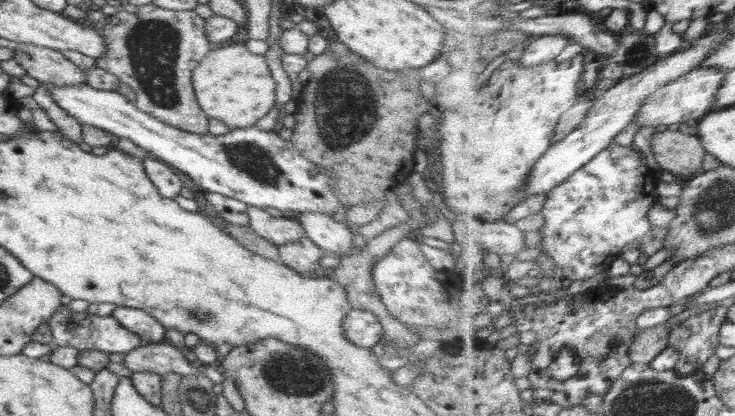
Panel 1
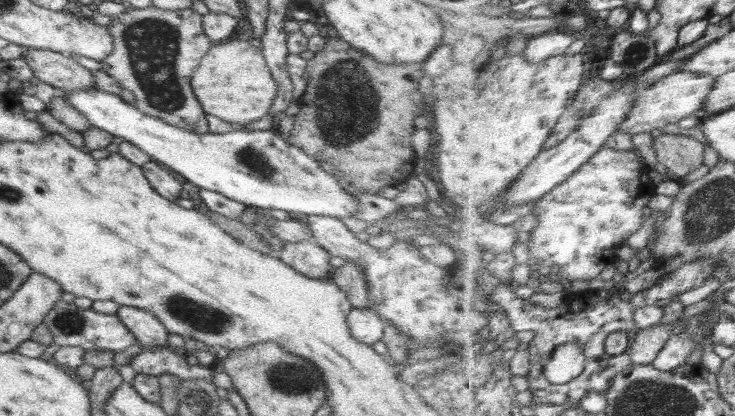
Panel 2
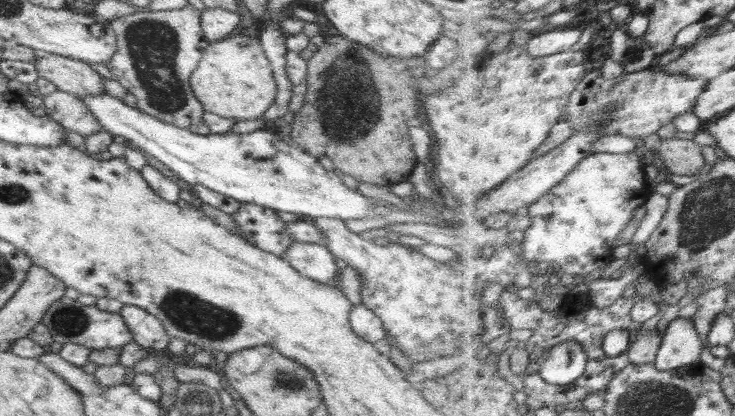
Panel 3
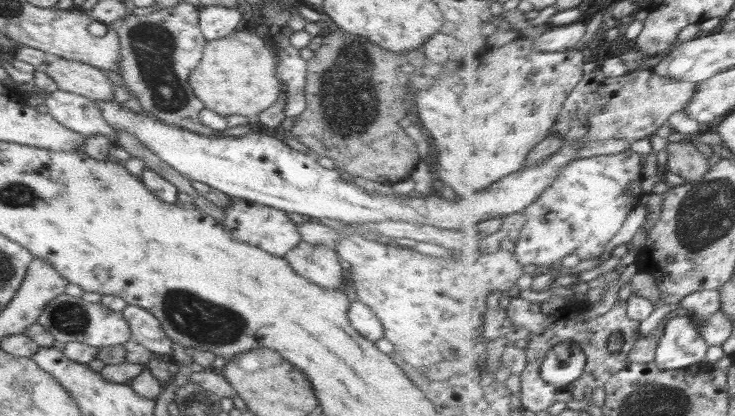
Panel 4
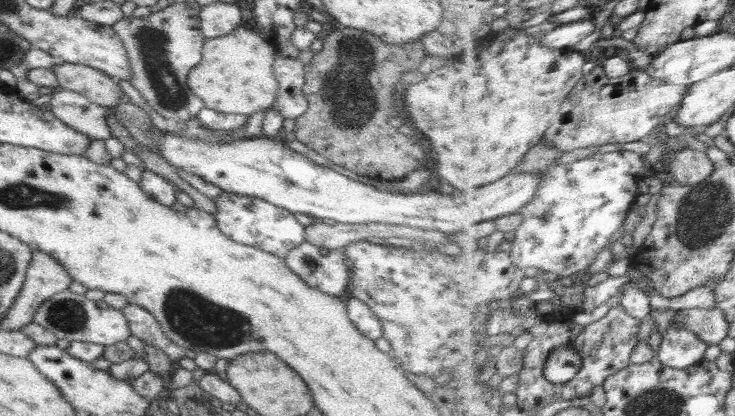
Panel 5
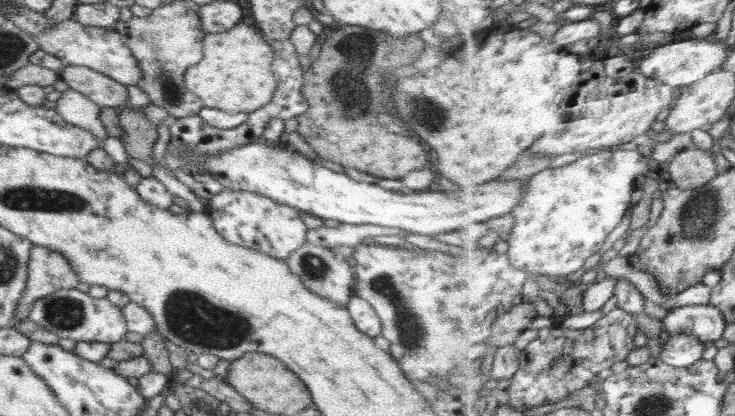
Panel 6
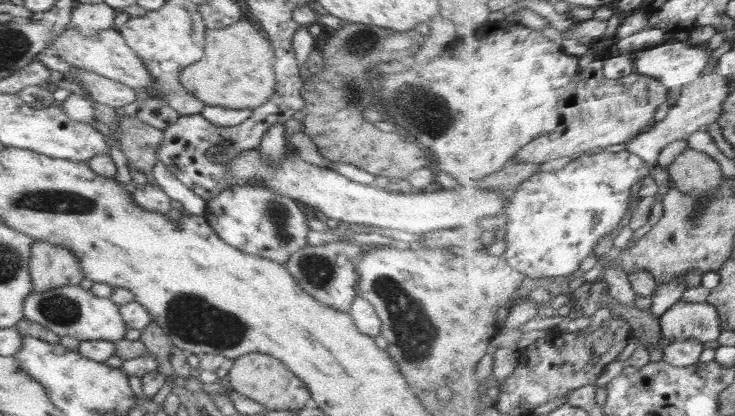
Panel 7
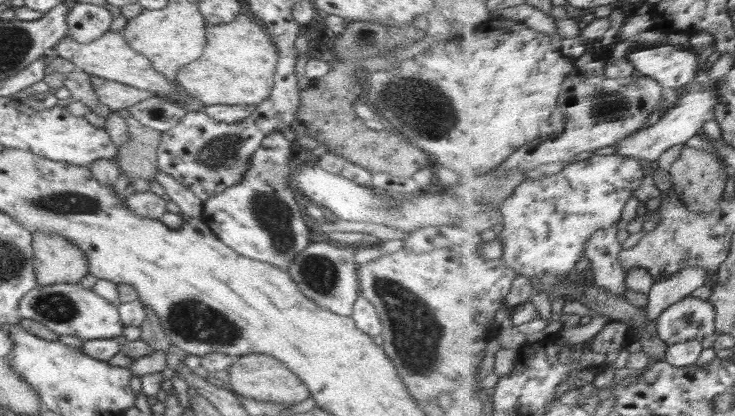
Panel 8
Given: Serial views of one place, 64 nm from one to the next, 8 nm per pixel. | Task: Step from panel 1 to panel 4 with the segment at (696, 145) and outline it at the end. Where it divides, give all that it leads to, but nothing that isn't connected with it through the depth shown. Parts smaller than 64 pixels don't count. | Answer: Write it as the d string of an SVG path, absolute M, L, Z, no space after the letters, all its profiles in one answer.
M691 140L670 143L666 147L668 170L678 174L687 182L694 182L710 173L710 160Z

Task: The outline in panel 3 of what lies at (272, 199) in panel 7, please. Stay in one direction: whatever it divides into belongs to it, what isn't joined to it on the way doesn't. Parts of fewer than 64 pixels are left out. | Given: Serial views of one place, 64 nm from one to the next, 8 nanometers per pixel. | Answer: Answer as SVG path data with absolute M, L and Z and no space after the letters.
M242 202L240 210L232 217L242 229L242 238L260 250L281 257L294 241L286 232L286 223L271 208Z

